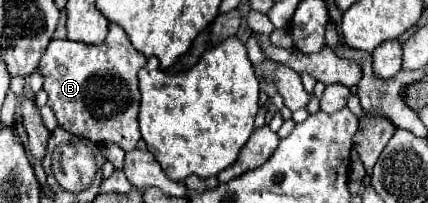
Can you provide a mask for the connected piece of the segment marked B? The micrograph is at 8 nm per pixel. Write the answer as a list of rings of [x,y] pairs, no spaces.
[[[110,24],[108,36],[100,46],[50,40],[38,68],[44,76],[48,106],[54,110],[62,128],[78,138],[98,144],[116,144],[124,152],[130,152],[140,140],[138,72],[144,68],[144,64],[144,54],[136,54],[136,50],[132,50],[132,42],[128,42],[124,30]]]

